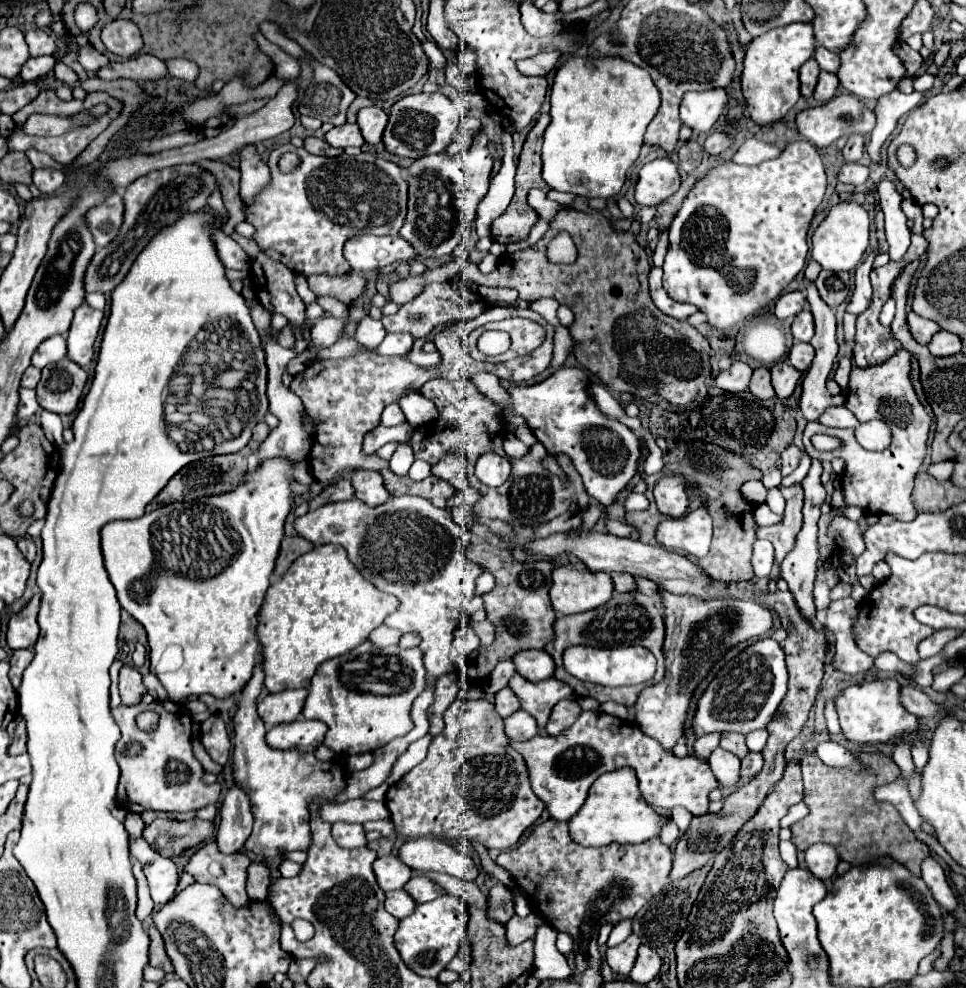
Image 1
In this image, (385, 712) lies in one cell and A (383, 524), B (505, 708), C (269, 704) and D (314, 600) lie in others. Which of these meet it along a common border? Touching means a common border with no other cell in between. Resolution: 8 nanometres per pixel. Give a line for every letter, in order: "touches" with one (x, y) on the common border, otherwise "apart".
A: touches (423, 663)
B: apart
C: touches (304, 702)
D: touches (334, 657)

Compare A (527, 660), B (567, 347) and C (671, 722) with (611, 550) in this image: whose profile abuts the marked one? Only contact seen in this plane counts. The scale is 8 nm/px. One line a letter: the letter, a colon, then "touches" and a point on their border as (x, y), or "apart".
A: apart
B: apart
C: touches (686, 594)

